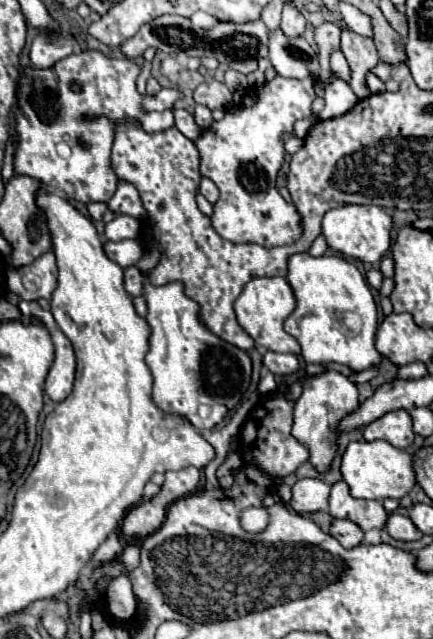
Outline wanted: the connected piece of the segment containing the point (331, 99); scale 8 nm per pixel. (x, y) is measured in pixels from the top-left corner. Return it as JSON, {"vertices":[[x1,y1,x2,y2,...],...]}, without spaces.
{"vertices":[[331,74,329,82,325,84,325,108,319,112,319,118,329,120,329,118,343,116,357,102,359,102,359,98,355,96,351,84,347,80,339,78,337,74]]}

